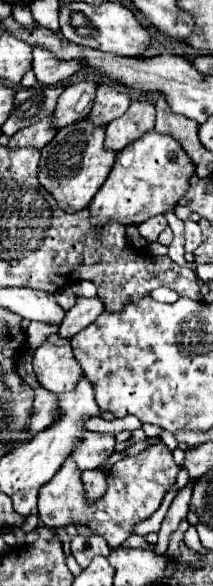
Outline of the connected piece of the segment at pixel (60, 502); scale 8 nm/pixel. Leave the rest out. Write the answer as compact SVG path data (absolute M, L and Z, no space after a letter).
M162 442L152 444L138 456L124 458L114 464L114 468L110 470L106 494L96 502L90 502L80 480L80 470L72 464L72 458L68 458L58 470L58 474L54 474L54 478L46 486L42 486L38 494L40 520L48 528L64 528L70 524L86 526L92 532L104 536L110 550L116 550L134 532L134 526L138 522L150 518L158 510L166 490L170 488L170 484L176 482L178 470L180 468L176 466L172 452L168 452Z

